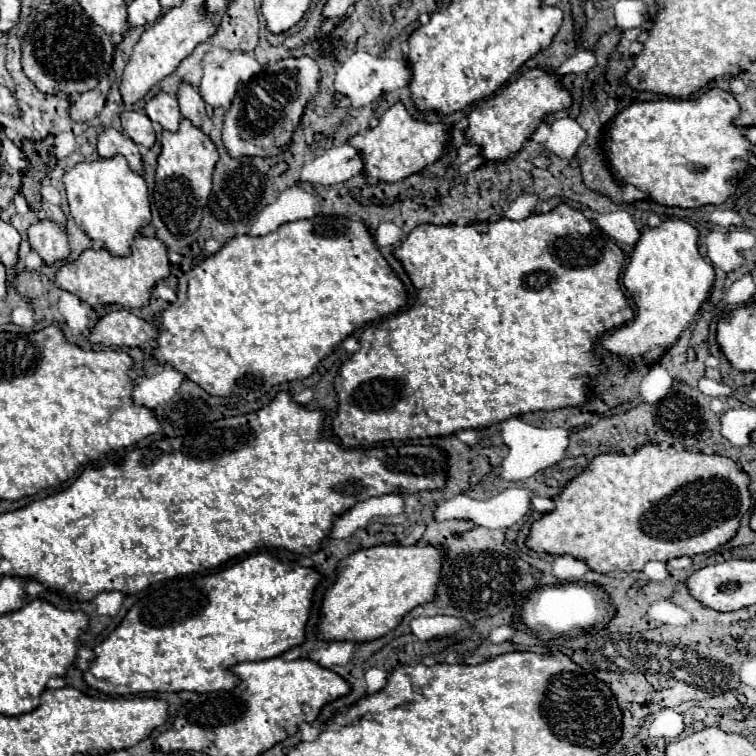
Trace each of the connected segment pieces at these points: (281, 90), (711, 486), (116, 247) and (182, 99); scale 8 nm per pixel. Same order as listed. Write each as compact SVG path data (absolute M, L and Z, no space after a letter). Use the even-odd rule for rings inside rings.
M310 56L284 58L252 76L234 96L224 114L222 142L230 158L240 156L276 156L288 148L294 130L300 124L302 112L318 92L320 68ZM278 82L284 82L278 84Z
M644 444L630 456L600 454L554 498L556 508L532 524L526 544L536 552L570 554L588 562L592 570L604 574L616 570L642 570L650 560L668 562L680 556L704 554L736 536L740 518L752 506L748 484L748 476L742 474L738 470L738 464L732 460L718 460L710 472L708 454L688 452L684 448L676 450L670 446L662 450L658 444ZM724 492L730 492L730 496L736 498L724 498Z
M108 158L96 162L76 164L64 174L64 184L68 192L70 216L78 228L94 242L100 242L114 256L128 256L134 234L150 224L150 200L148 188L140 174L128 170L124 158Z
M182 84L178 90L178 102L182 116L188 118L196 128L200 128L202 122L208 118L208 114L206 114L206 104L200 98L198 90L190 84Z

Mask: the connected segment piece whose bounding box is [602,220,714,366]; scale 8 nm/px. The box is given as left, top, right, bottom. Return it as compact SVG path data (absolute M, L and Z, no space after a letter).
M664 220L660 226L640 234L622 282L634 298L636 320L606 336L602 346L622 360L628 360L630 366L636 366L636 360L656 362L668 346L678 342L680 334L710 294L714 268L698 250L698 230L692 224L684 220Z

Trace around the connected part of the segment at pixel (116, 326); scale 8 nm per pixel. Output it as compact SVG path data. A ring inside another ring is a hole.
M118 310L106 314L90 332L88 340L92 344L116 348L138 348L148 340L154 340L156 336L158 326L154 322L146 322L128 310Z

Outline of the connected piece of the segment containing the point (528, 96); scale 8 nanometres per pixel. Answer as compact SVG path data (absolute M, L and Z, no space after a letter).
M532 68L512 84L498 90L494 96L480 100L468 116L468 142L478 144L486 160L502 160L512 152L518 152L522 144L534 134L544 116L570 108L572 92L560 86L556 74L544 68Z

